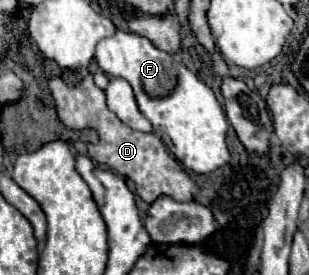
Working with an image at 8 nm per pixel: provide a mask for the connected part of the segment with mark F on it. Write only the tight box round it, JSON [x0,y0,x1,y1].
[95,29,229,173]

